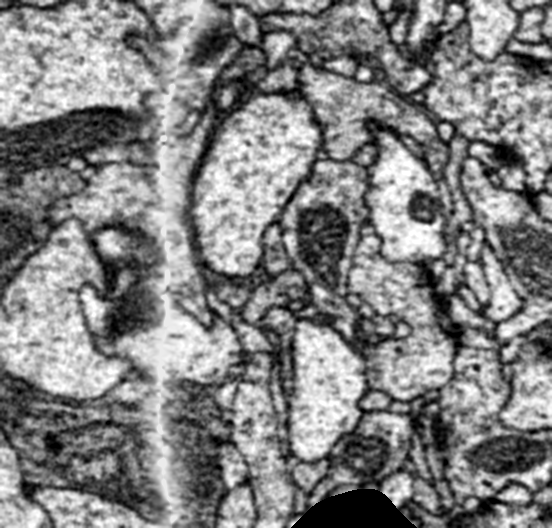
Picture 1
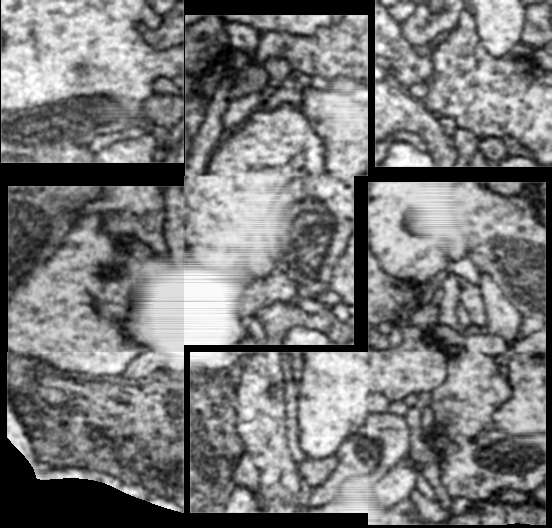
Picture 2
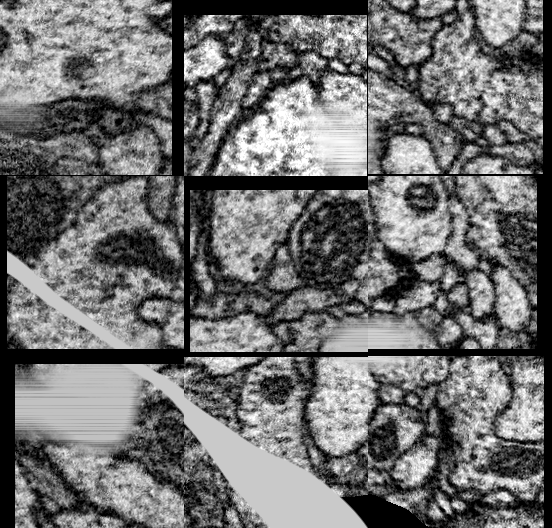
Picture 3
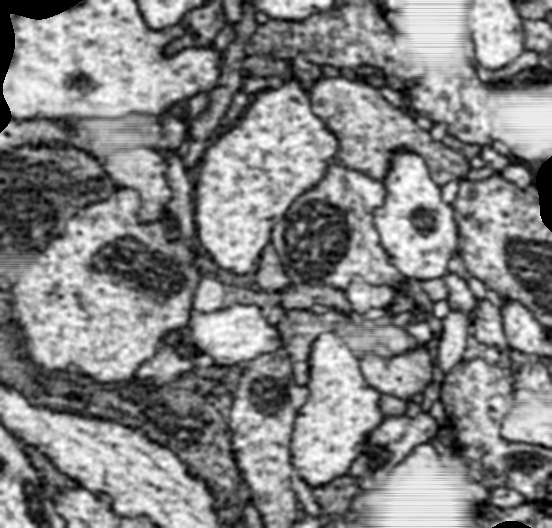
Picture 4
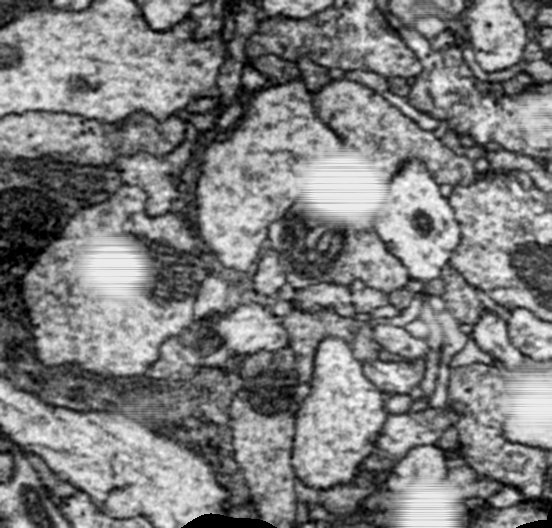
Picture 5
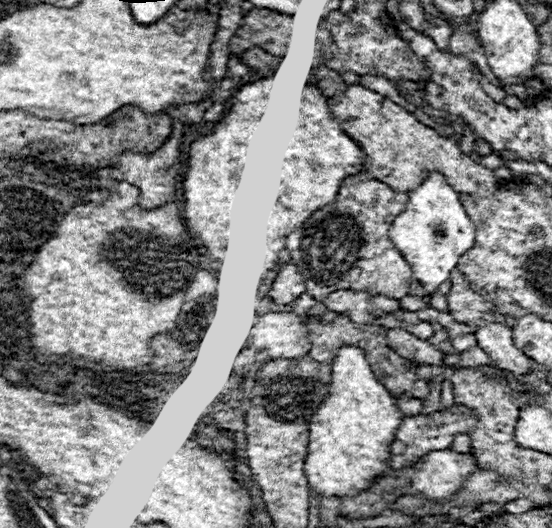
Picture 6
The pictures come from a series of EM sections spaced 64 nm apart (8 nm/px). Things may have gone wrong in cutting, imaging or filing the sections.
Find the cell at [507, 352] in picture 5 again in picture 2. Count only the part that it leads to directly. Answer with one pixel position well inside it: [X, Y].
[474, 303]

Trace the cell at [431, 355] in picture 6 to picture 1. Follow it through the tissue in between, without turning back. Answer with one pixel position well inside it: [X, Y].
[384, 327]

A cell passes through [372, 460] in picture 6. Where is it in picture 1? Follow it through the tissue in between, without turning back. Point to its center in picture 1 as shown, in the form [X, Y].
[329, 377]

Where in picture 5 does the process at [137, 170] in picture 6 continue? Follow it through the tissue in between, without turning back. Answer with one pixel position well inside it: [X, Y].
[156, 176]

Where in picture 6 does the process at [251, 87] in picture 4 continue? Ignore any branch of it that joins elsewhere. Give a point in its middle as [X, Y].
[238, 68]

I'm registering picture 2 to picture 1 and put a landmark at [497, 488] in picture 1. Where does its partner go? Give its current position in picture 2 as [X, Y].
[490, 490]

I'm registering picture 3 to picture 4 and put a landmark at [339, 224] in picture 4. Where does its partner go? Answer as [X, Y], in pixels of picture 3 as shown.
[356, 223]

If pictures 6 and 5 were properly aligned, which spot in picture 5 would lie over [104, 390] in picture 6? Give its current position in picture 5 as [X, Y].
[116, 395]

